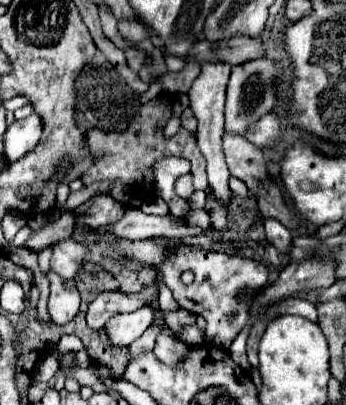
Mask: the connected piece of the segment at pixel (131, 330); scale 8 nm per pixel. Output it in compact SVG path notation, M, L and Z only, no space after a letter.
M144 306L144 308L136 310L136 312L130 312L130 314L114 316L106 324L110 342L114 346L130 346L152 324L152 316L154 316L152 306Z

